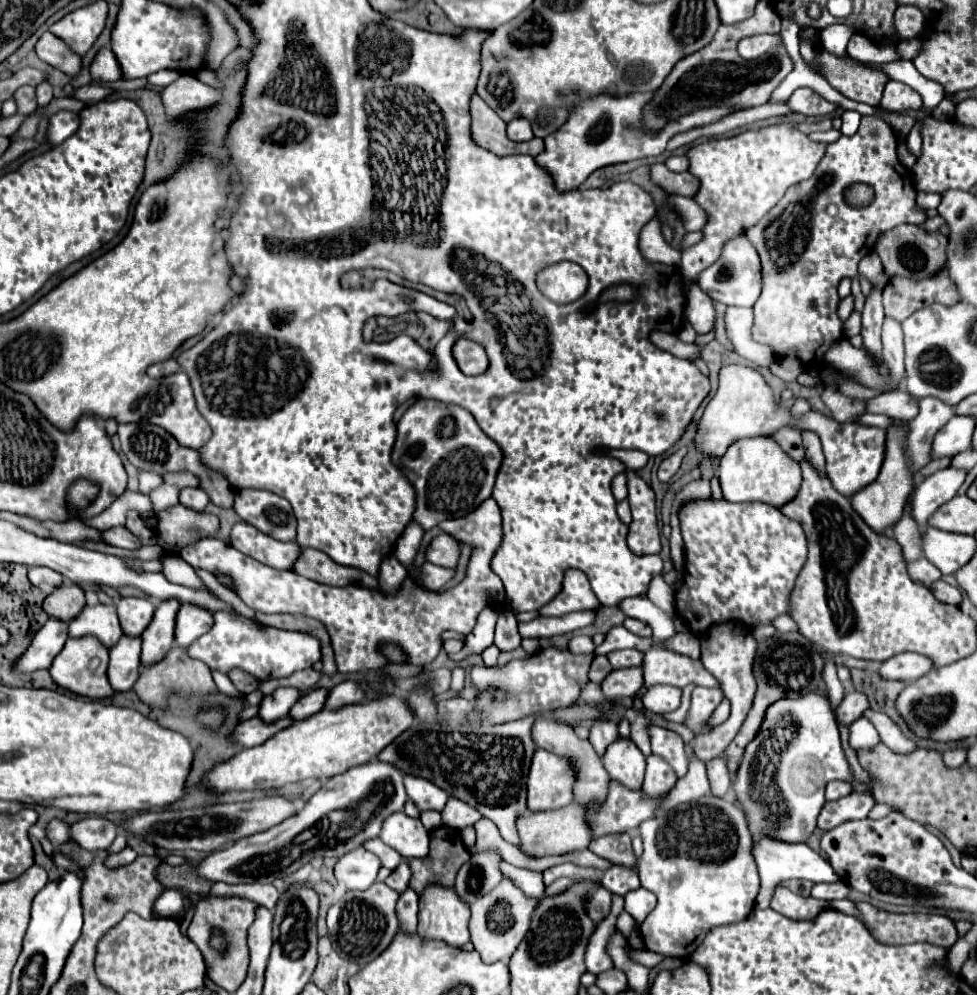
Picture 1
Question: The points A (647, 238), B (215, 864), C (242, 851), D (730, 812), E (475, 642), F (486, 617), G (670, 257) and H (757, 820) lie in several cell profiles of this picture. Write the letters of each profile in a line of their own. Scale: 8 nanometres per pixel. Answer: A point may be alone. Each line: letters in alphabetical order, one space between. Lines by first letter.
A G
B C
D
E F
H

